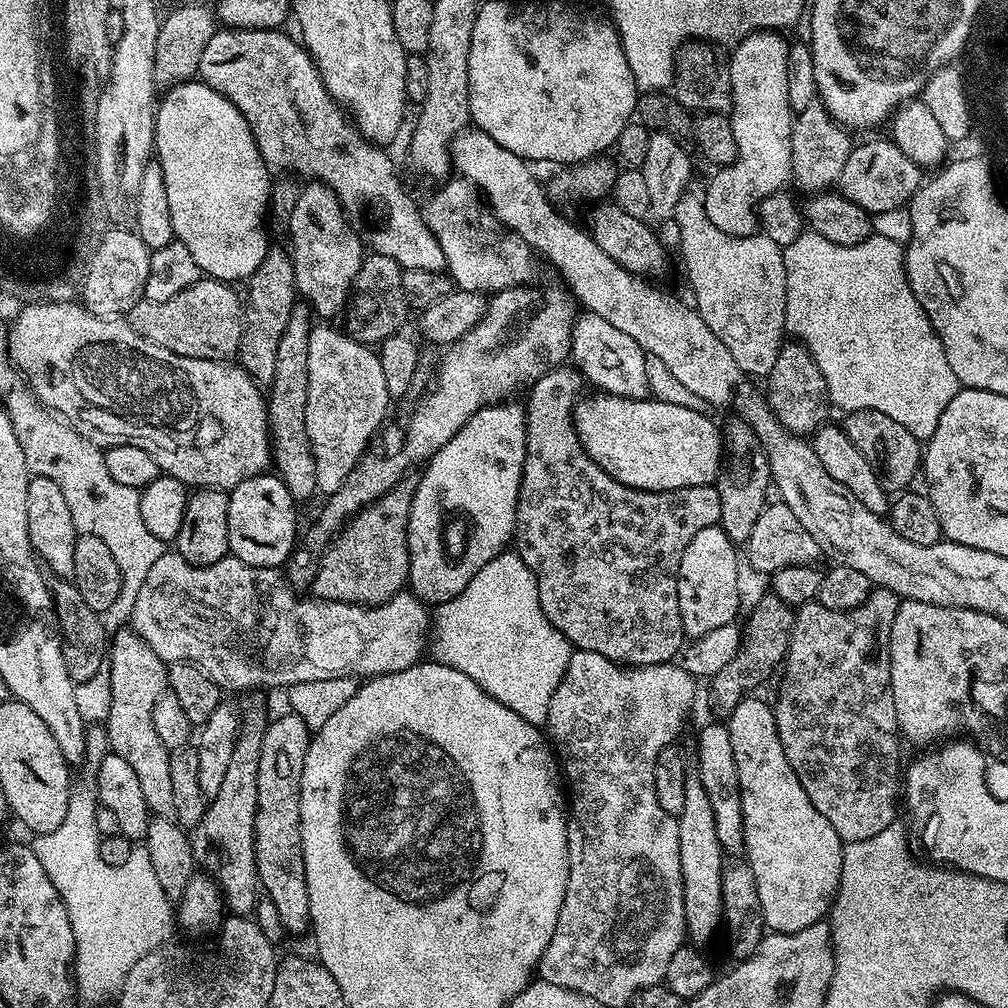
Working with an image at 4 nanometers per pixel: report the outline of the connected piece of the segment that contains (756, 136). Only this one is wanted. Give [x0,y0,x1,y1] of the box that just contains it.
[704,31,794,236]

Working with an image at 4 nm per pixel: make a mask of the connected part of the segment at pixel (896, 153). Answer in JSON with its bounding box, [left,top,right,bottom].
[838,138,922,210]

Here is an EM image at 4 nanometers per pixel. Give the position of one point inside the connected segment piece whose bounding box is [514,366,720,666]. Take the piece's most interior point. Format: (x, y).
(605, 555)

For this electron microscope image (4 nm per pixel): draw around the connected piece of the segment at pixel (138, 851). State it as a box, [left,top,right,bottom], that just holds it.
[30,787,174,1004]

